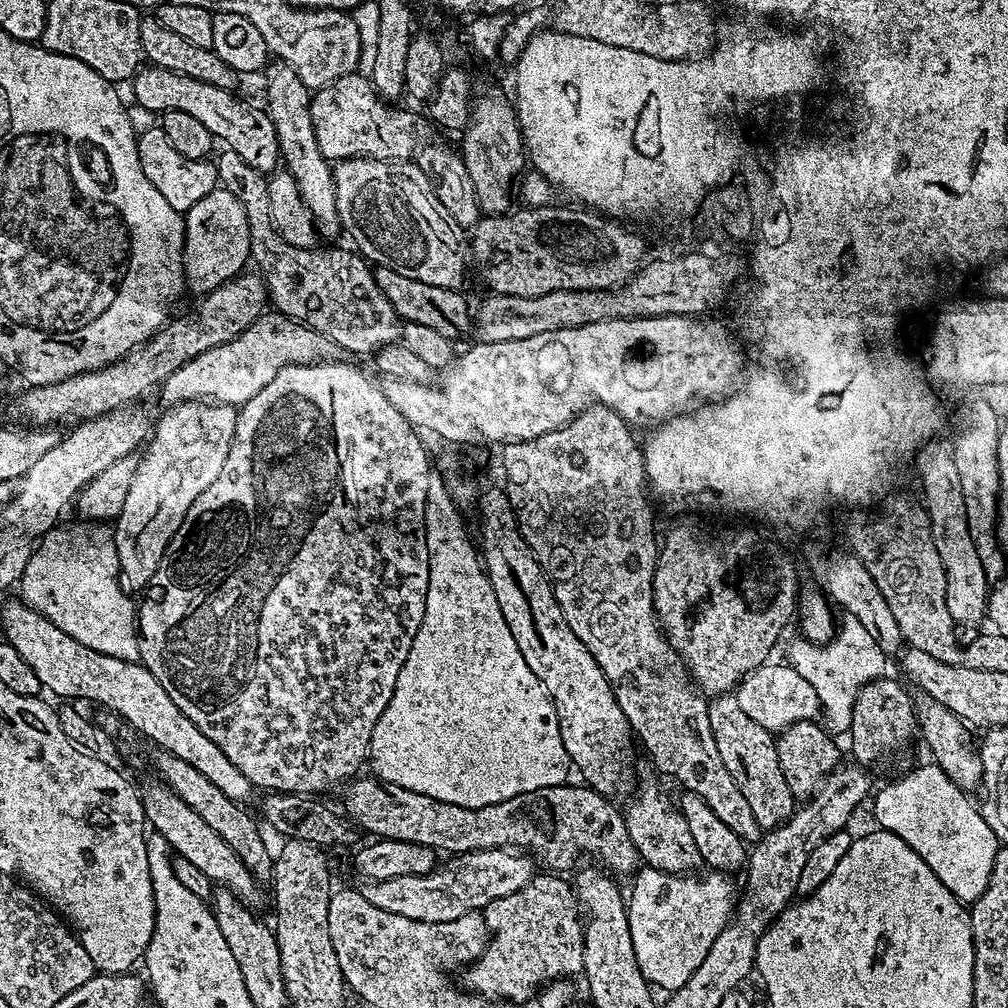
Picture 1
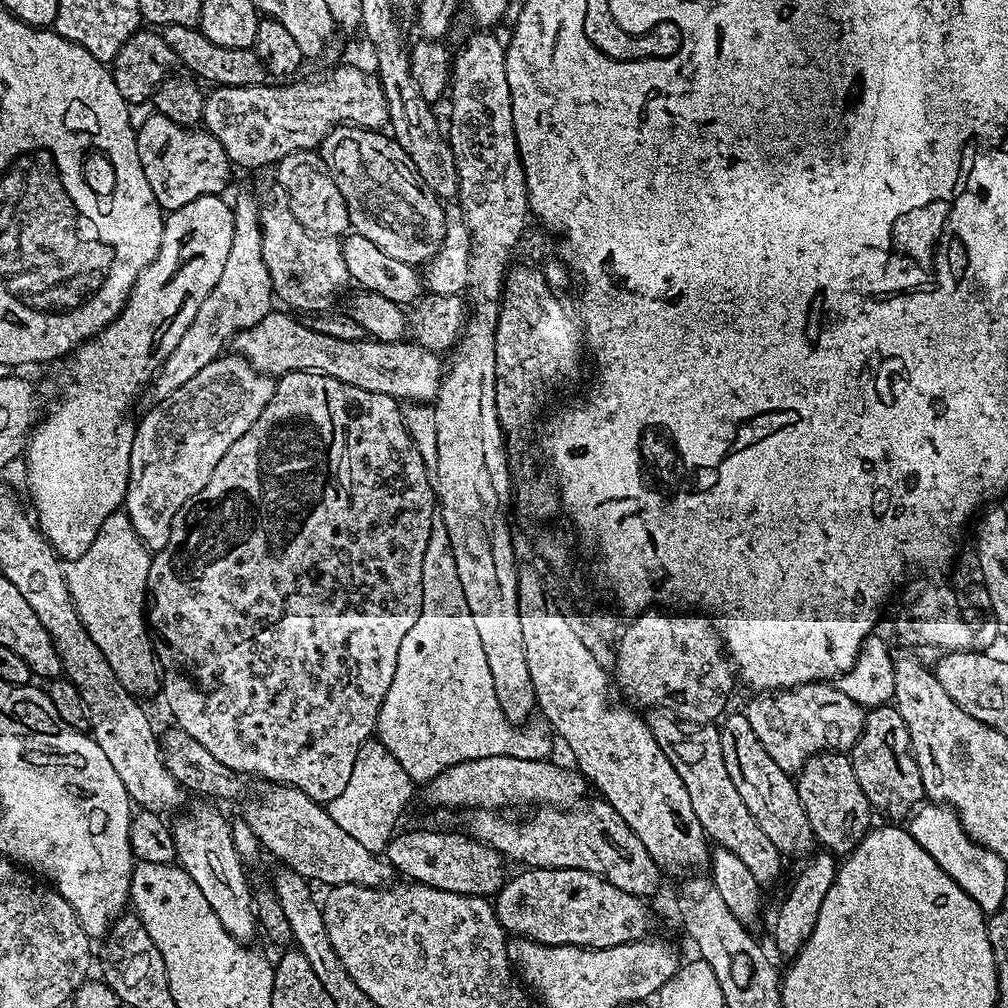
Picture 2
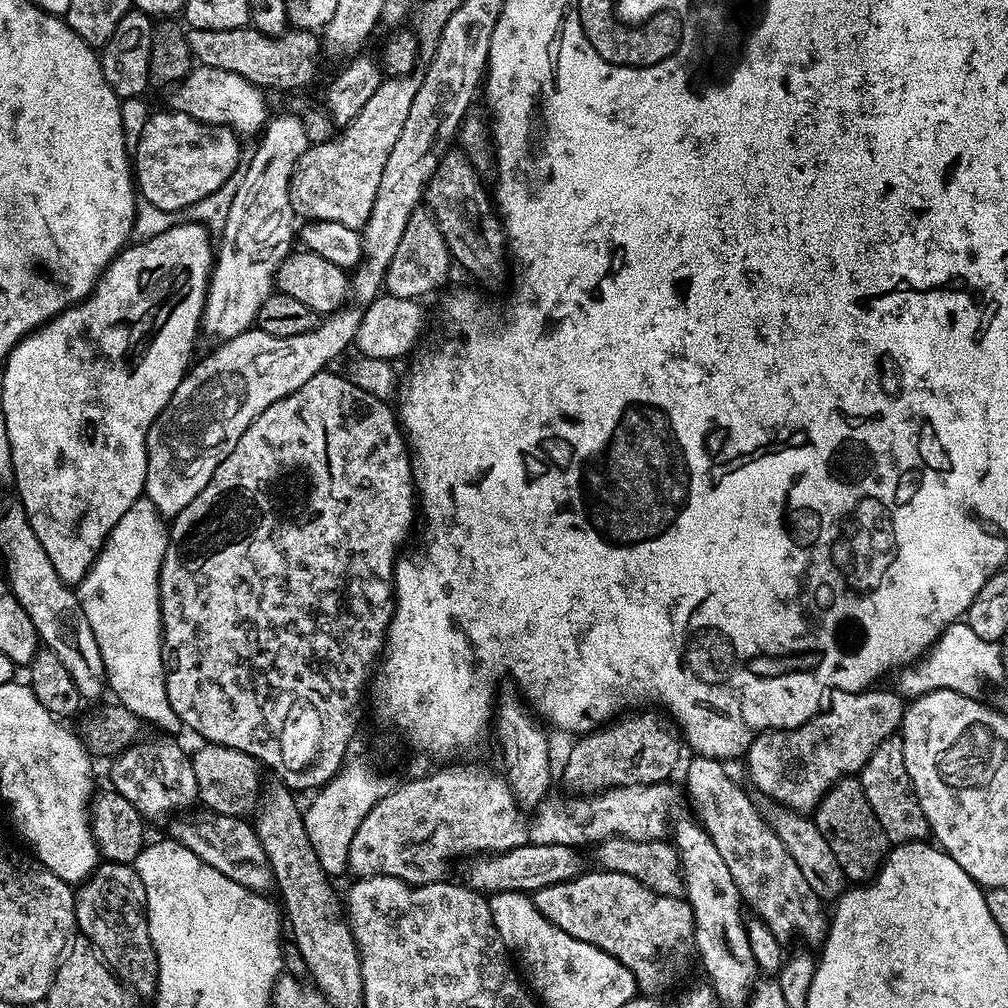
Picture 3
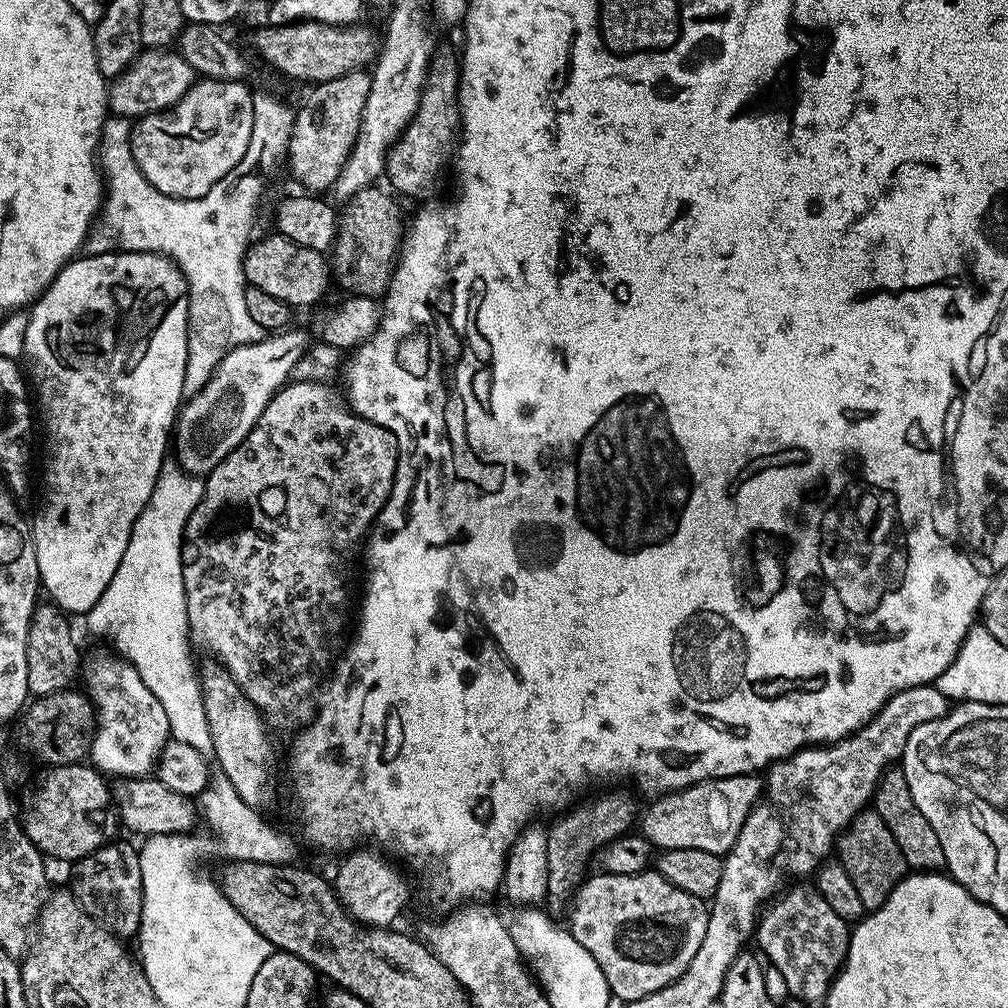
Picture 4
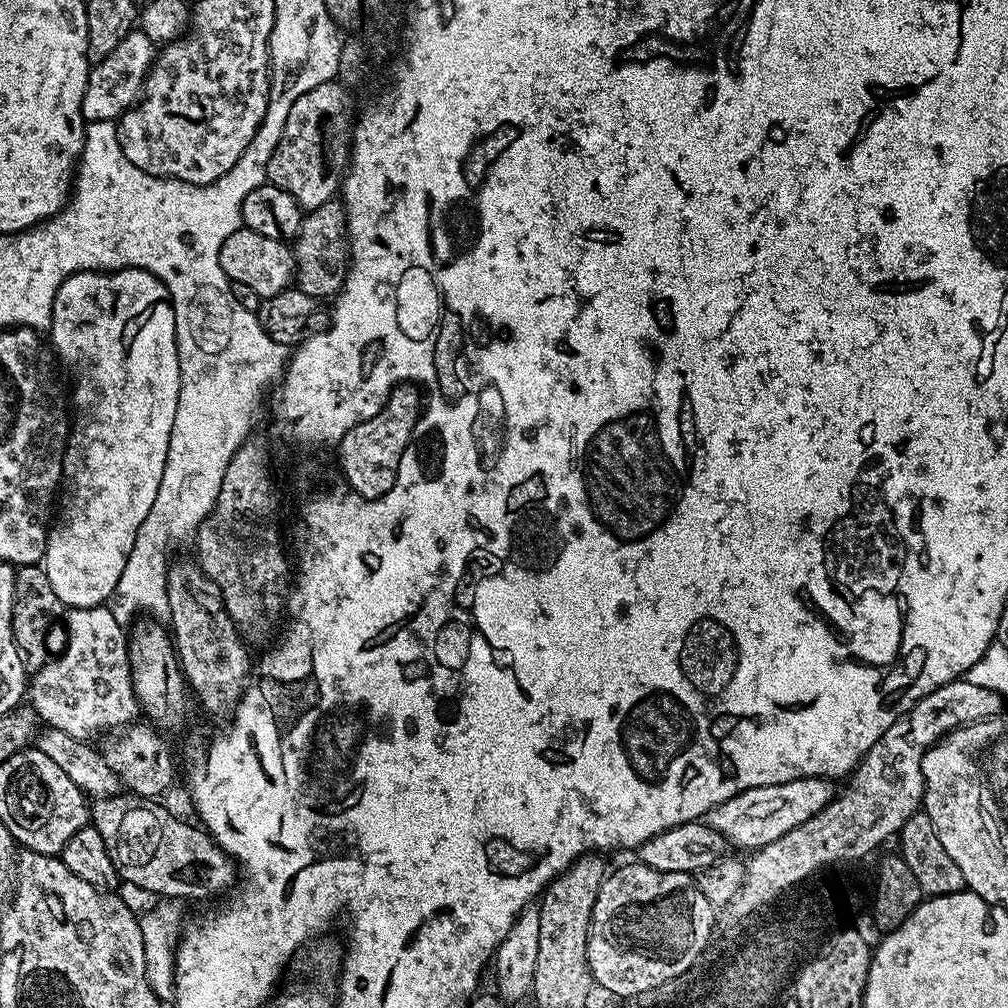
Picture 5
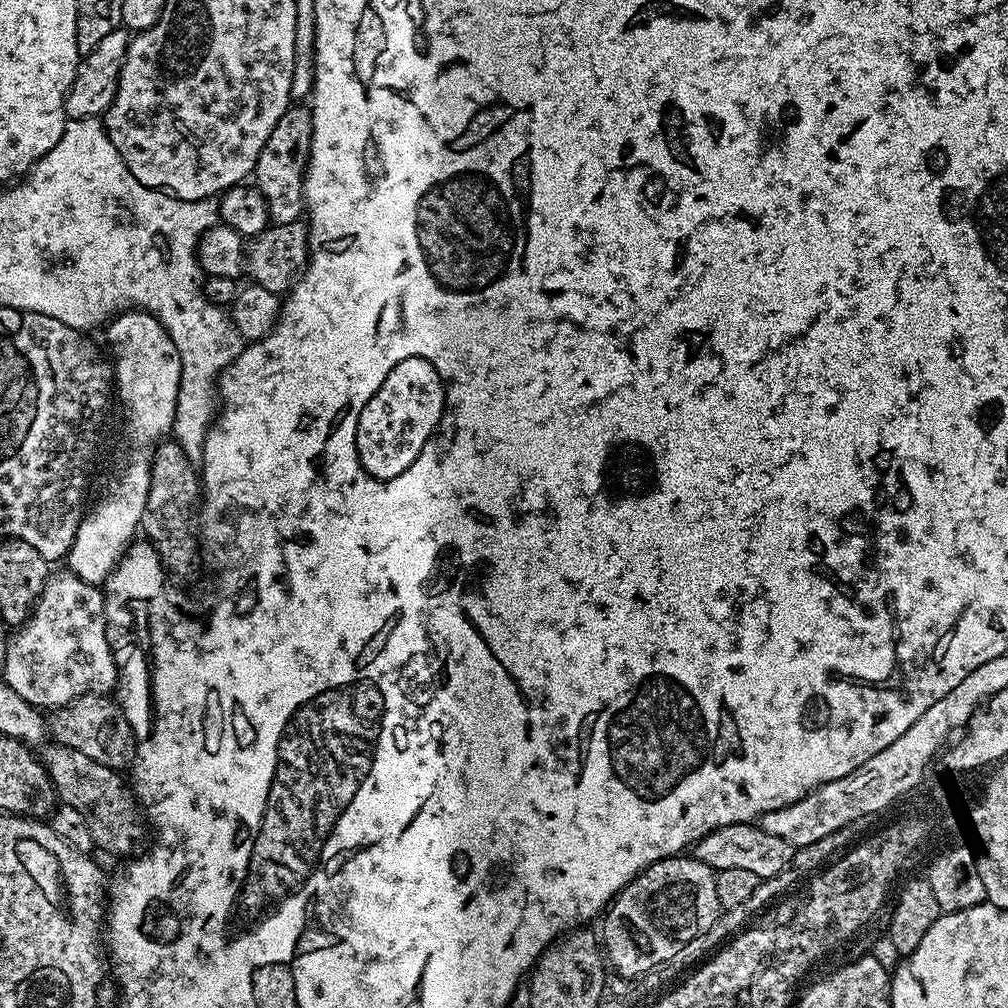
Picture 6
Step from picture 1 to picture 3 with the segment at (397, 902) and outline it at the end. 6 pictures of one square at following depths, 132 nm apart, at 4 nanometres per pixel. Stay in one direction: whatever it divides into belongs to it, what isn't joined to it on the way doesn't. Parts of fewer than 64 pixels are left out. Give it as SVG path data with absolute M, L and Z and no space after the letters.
M204 742L199 746L201 748L196 753L191 753L190 756L194 778L198 782L199 803L205 809L227 816L243 817L245 814L251 813L257 807L262 795L260 761L242 750L234 750L221 744Z

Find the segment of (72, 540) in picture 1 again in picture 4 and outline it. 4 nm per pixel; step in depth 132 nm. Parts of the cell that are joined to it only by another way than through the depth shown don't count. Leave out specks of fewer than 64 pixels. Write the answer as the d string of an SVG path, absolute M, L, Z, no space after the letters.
M184 478L176 484L176 488L158 486L150 494L147 506L138 514L132 527L130 542L126 546L126 554L122 554L122 562L118 562L118 570L114 570L114 578L110 578L110 586L98 598L98 602L86 614L88 628L96 636L109 640L115 651L123 659L132 664L134 670L150 686L150 694L162 702L162 710L166 710L169 733L178 742L186 742L186 746L194 746L205 758L212 756L210 742L210 726L206 726L206 710L200 693L200 682L197 673L192 672L192 655L188 638L188 607L184 593L182 578L182 558L180 550L184 546L184 528L188 524L190 514L198 506L204 493L204 480L200 478Z

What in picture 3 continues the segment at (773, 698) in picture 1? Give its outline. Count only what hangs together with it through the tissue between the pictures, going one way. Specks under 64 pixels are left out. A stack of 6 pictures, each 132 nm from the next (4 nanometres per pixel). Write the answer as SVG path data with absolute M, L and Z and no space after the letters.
M895 690L876 691L833 691L827 707L802 726L761 732L746 753L753 786L762 795L769 796L773 805L784 805L805 814L815 813L821 798L845 776L859 774L870 754L878 750L883 740L897 735L903 725L905 697Z

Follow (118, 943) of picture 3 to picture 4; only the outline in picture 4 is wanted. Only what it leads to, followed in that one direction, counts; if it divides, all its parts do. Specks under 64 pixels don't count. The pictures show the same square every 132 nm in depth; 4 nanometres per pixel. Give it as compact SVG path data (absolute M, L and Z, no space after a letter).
M109 842L75 861L71 868L70 891L83 912L113 936L135 937L142 918L142 870L137 849L128 844Z

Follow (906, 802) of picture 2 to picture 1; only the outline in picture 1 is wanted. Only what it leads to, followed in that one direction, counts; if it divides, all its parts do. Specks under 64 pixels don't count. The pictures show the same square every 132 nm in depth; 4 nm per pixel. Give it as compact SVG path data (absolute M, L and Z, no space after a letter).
M881 678L872 680L858 694L854 702L852 715L852 752L856 755L855 763L861 766L871 766L875 760L896 752L908 744L912 735L917 735L916 705L913 693L908 693L896 680Z

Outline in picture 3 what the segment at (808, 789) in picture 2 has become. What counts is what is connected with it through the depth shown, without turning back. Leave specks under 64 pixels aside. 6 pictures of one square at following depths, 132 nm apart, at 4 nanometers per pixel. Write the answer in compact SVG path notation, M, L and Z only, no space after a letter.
M845 776L820 800L815 810L814 821L818 830L825 836L838 862L841 863L845 877L852 882L867 882L884 863L890 851L886 830L878 826L870 802L862 790L856 776Z

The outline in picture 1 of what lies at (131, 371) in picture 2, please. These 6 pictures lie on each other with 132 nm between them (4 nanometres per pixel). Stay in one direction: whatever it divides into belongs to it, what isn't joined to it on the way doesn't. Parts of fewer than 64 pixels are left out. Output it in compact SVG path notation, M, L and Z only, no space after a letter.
M217 186L210 194L206 194L206 198L202 198L202 202L194 202L194 206L184 216L184 279L189 289L193 288L196 294L212 292L245 271L251 254L246 210L242 210L242 202L238 202L230 190Z

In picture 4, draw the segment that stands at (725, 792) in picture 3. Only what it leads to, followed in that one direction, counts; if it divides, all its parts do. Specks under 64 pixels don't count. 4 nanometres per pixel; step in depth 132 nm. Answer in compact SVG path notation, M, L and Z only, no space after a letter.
M796 882L781 891L763 909L754 929L754 940L760 943L759 951L766 960L768 955L767 963L782 970L789 993L808 1006L823 1005L827 1001L832 981L848 957L849 937L850 924L840 918L818 888L808 882Z

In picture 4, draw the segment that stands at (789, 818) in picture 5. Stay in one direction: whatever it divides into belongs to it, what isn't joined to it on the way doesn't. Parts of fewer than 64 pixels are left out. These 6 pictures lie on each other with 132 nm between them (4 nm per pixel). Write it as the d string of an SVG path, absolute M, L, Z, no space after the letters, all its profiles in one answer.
M759 775L704 780L679 792L670 792L653 799L648 813L639 817L638 828L640 824L639 831L657 849L706 850L723 857L734 846L746 818L761 799L762 780Z

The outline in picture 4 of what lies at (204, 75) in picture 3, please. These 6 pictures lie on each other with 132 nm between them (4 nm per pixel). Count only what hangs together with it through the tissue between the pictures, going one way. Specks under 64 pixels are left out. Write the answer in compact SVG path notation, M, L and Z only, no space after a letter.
M144 50L122 75L107 85L108 111L114 116L139 118L172 108L196 83L198 74L176 50Z

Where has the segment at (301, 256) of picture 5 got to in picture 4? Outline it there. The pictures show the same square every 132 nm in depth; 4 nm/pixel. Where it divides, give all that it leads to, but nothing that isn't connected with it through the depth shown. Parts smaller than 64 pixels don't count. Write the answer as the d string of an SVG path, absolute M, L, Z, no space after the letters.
M380 186L363 188L354 194L352 199L343 205L345 212L338 216L338 235L336 243L330 249L330 264L340 275L340 280L349 288L349 293L357 296L383 297L392 280L392 269L395 268L402 243L402 228L400 232L400 208L380 189Z

